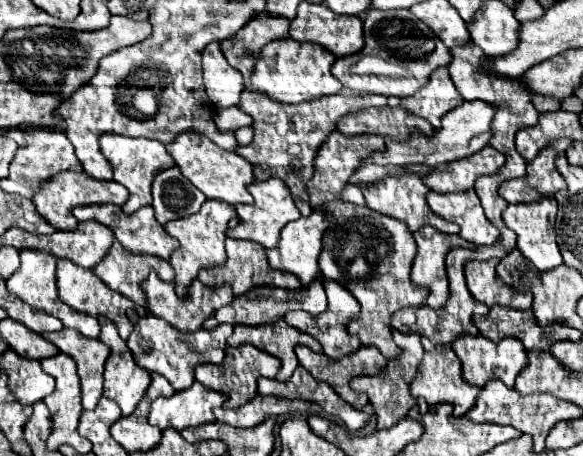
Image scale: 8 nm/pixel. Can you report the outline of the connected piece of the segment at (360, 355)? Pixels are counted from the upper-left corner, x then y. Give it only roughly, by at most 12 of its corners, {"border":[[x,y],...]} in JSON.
{"border":[[304,345],[300,365],[328,383],[344,401],[362,409],[348,381],[378,373],[386,357],[362,345],[348,357],[330,359]]}

